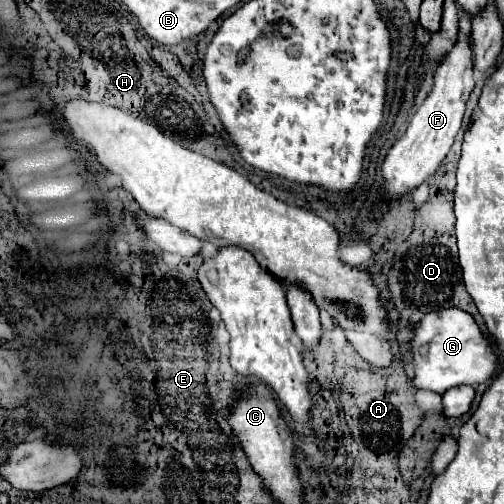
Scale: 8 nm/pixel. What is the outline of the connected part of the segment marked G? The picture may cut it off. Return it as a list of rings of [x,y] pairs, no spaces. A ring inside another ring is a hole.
[[[450,307],[440,311],[436,317],[438,317],[436,323],[428,331],[422,331],[420,321],[412,325],[412,333],[414,333],[410,339],[410,349],[414,349],[412,385],[416,389],[430,389],[440,395],[444,393],[442,397],[444,415],[448,419],[456,419],[470,411],[476,395],[474,387],[486,383],[496,373],[498,357],[494,355],[488,339],[480,333],[470,313]],[[424,347],[428,347],[426,353],[424,353]],[[456,385],[472,385],[472,387],[456,387]]]

